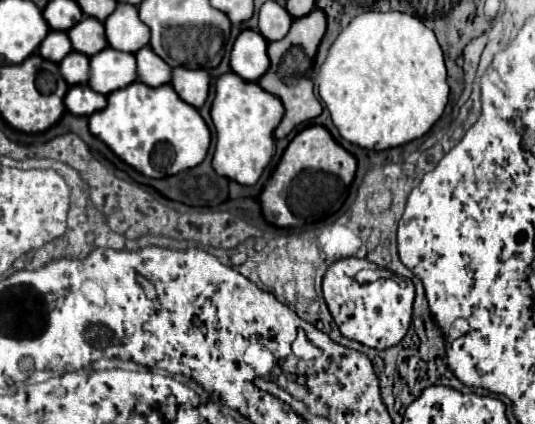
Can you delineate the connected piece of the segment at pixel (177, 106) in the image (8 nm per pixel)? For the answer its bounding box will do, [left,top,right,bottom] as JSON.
[90,80,212,178]

